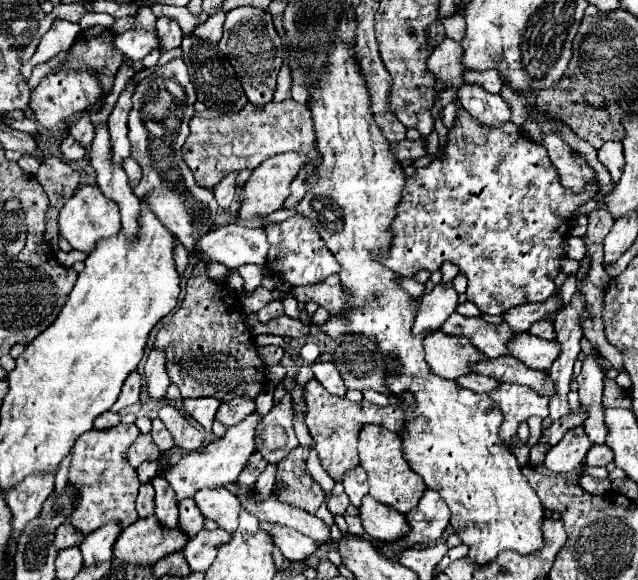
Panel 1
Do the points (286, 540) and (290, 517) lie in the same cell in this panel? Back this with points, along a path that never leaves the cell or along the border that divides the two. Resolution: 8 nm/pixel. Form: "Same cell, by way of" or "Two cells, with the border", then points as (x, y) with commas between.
Two cells, with the border (261, 522), (266, 522), (269, 524), (295, 529), (296, 531), (299, 531), (300, 533), (303, 533), (304, 535), (311, 537), (314, 541), (317, 542)

